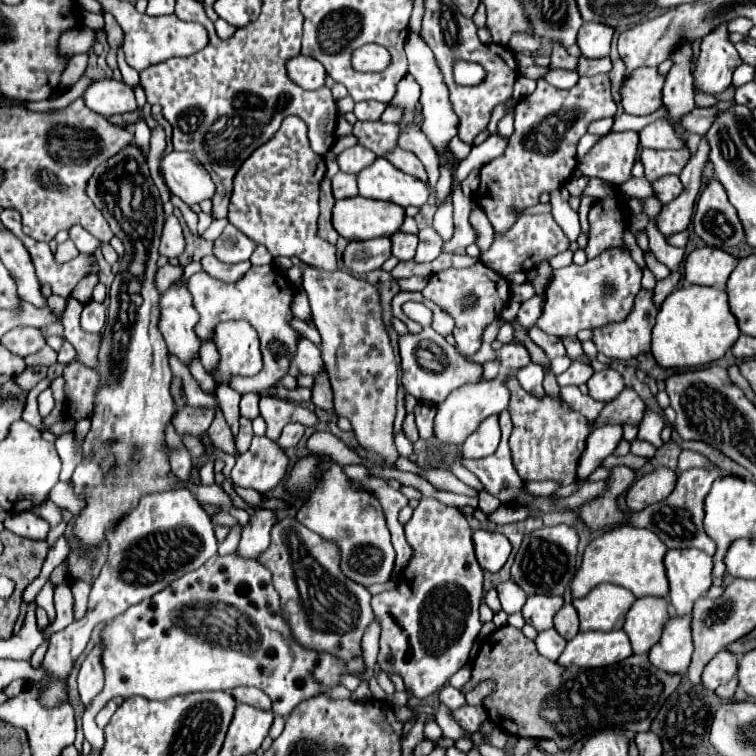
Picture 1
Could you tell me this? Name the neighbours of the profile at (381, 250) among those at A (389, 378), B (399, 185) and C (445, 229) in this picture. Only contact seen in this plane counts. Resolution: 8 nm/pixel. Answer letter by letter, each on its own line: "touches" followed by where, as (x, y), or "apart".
A: touches (356, 274)
B: apart
C: apart

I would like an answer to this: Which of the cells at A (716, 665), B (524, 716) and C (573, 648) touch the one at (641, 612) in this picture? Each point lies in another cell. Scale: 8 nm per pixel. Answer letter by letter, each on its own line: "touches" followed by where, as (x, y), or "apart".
A: apart
B: touches (640, 653)
C: touches (629, 640)

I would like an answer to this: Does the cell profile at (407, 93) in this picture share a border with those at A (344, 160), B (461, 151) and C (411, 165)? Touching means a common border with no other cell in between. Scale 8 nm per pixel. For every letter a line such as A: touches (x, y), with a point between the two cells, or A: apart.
A: apart
B: apart
C: apart

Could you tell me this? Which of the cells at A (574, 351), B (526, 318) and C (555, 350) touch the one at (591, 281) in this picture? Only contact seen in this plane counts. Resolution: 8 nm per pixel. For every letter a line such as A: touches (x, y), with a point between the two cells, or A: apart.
A: touches (568, 336)
B: touches (543, 308)
C: touches (546, 332)

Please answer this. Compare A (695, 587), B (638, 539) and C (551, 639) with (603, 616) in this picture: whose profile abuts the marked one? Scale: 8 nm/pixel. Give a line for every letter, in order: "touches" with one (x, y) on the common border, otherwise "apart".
A: apart
B: touches (609, 582)
C: apart

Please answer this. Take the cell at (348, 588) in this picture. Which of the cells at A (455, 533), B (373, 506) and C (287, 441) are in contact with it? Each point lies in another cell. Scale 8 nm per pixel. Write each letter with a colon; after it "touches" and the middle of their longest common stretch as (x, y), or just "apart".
A: touches (372, 608)
B: touches (339, 548)
C: apart

